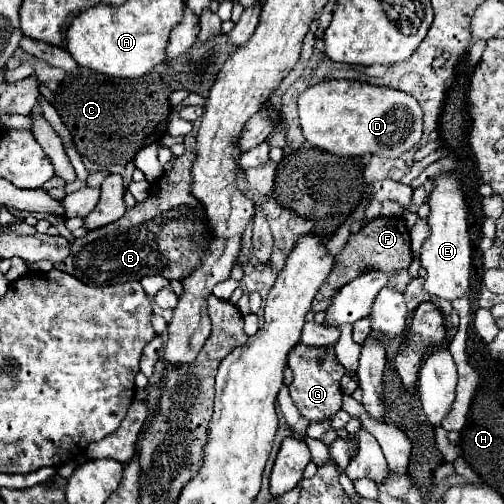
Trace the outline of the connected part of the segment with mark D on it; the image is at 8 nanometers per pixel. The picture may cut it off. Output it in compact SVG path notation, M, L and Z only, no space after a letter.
M348 79L308 87L298 99L298 119L306 141L334 155L398 157L418 145L422 137L422 107L412 95Z

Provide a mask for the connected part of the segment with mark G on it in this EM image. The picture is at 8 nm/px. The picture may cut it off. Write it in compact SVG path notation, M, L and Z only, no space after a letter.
M298 343L288 357L288 367L292 369L292 383L288 387L292 401L296 403L300 415L308 421L330 419L342 407L342 389L340 379L344 377L344 367L338 363L334 347L308 347Z

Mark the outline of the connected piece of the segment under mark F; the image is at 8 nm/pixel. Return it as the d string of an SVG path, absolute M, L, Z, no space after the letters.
M380 217L380 219L374 219L374 221L366 223L360 233L350 235L346 247L336 255L332 273L328 275L328 279L322 285L322 289L316 293L316 299L318 301L330 299L336 289L344 287L346 283L350 283L358 275L362 275L366 271L372 271L372 269L386 271L390 275L388 287L394 287L398 291L404 291L406 285L412 281L412 277L408 273L411 261L410 235L408 235L408 227L406 227L404 219L402 217Z

